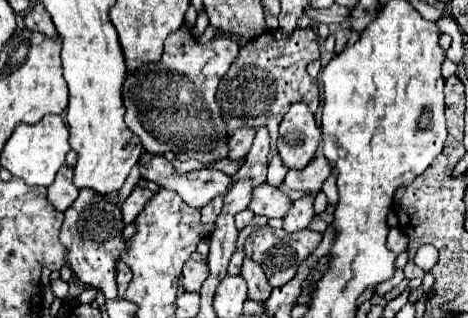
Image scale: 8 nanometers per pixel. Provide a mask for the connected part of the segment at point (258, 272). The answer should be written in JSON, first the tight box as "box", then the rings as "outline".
{"box":[240,258,272,302],"outline":[[[244,258],[244,264],[242,264],[242,272],[240,274],[242,274],[242,278],[248,284],[248,298],[250,300],[264,302],[270,296],[272,286],[268,284],[264,270],[258,264],[254,264],[252,258]]]}

